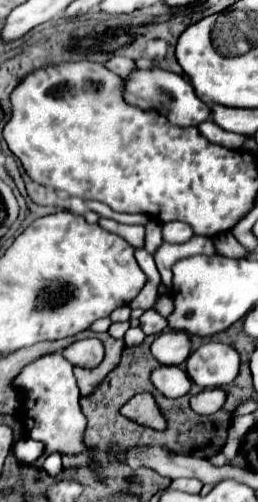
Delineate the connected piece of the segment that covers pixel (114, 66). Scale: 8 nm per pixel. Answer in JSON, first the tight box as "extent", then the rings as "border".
{"extent":[105,56,137,78],"border":[[[115,56],[115,58],[111,58],[111,60],[109,60],[105,66],[107,66],[109,70],[113,70],[115,74],[119,74],[121,78],[123,78],[123,74],[127,76],[129,72],[137,70],[135,62],[133,62],[133,60],[129,60],[129,58],[123,58],[123,56]]]}

